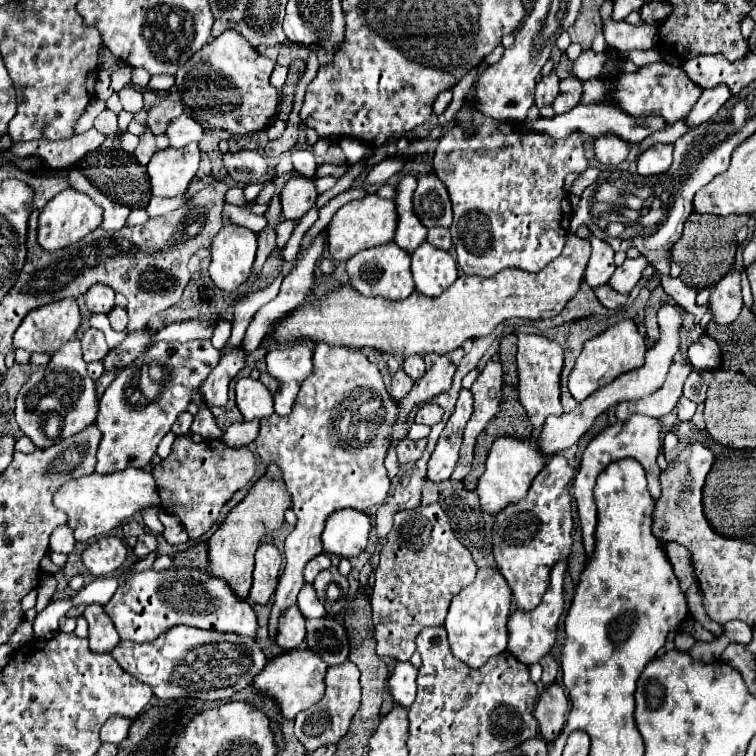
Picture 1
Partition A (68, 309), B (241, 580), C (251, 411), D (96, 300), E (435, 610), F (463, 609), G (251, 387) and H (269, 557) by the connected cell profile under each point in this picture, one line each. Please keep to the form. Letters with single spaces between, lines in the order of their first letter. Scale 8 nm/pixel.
A
B
C G
D
E
F
H

